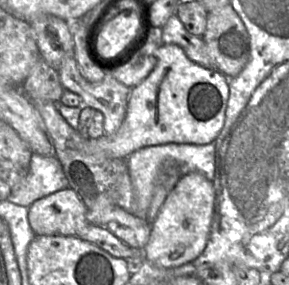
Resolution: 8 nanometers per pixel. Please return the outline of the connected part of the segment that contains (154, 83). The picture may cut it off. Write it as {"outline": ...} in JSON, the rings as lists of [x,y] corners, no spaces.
{"outline":[[[163,44],[157,51],[157,64],[152,72],[133,87],[128,99],[126,116],[112,135],[91,139],[85,136],[82,152],[89,155],[125,159],[137,149],[167,143],[204,145],[213,142],[221,131],[229,96],[228,78],[215,69],[192,62],[177,45]]]}

